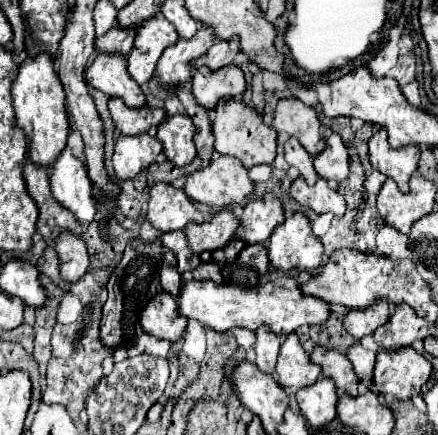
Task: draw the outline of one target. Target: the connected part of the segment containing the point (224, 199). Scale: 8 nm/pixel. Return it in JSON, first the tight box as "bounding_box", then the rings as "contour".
{"bounding_box":[184,157,254,209],"contour":[[[214,157],[210,165],[202,167],[200,171],[192,173],[186,177],[186,185],[184,191],[188,197],[192,197],[194,201],[214,207],[214,209],[224,209],[230,203],[240,203],[244,199],[250,199],[254,195],[254,183],[248,177],[248,169],[244,165],[240,165],[240,161],[236,161],[236,157]]]}

